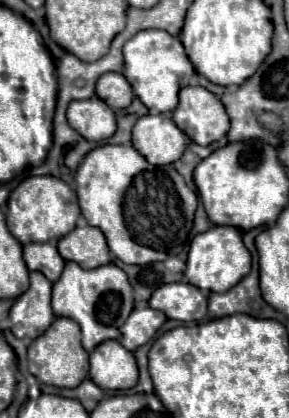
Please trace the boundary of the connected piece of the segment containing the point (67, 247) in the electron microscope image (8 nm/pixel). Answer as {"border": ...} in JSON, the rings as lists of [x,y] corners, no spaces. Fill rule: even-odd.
{"border":[[[80,226],[58,242],[62,258],[76,262],[82,268],[98,268],[110,264],[110,250],[106,238],[98,228]]]}

